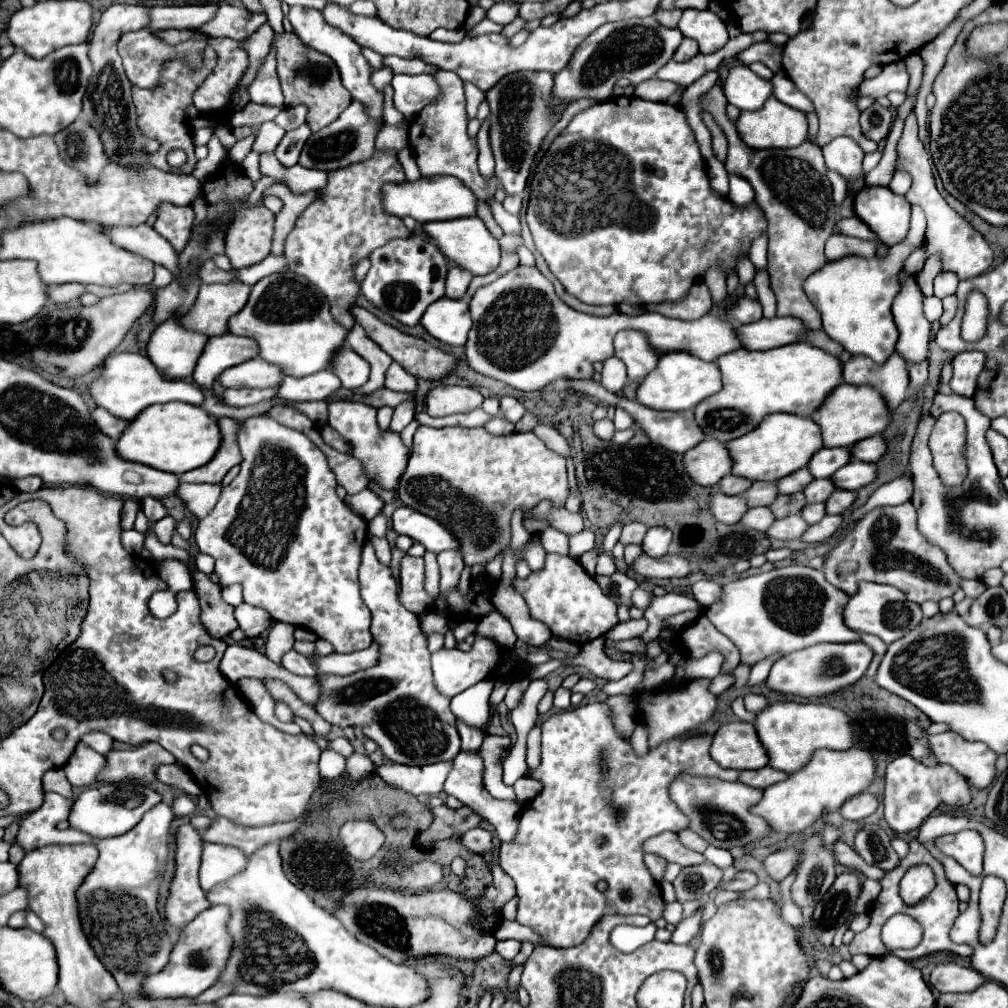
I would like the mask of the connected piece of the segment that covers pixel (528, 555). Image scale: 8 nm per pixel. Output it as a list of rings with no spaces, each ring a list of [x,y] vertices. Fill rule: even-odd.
[[[531,536],[531,540],[527,542],[525,550],[523,550],[523,558],[529,564],[531,570],[541,570],[545,564],[545,550],[541,546],[539,536]]]

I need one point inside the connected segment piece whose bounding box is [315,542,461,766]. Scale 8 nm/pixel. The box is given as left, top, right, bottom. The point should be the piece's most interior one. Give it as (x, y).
(395, 703)

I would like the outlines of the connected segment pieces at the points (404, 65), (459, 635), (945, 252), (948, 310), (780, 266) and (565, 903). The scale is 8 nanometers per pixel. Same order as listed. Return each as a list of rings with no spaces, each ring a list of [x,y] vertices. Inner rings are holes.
[[[385,58],[383,60],[385,66],[391,66],[395,74],[421,74],[421,72],[429,72],[429,74],[435,74],[439,72],[437,66],[431,66],[431,64],[425,64],[423,60],[401,60],[401,58]]]
[[[470,618],[462,620],[462,622],[459,623],[459,626],[457,626],[455,630],[453,630],[456,643],[461,642],[462,640],[465,639],[465,637],[474,633],[476,628],[477,620]]]
[[[913,110],[909,112],[909,116],[905,120],[903,136],[899,138],[899,144],[897,144],[895,166],[907,170],[913,176],[913,186],[907,192],[907,201],[911,205],[921,206],[925,212],[927,220],[926,239],[928,241],[927,256],[930,257],[935,252],[939,252],[941,258],[943,258],[943,270],[955,272],[959,276],[959,280],[967,280],[967,278],[983,274],[993,264],[993,250],[985,242],[985,238],[969,222],[965,222],[939,194],[939,190],[935,186],[935,178],[933,178],[931,156],[929,156],[929,152],[925,152],[923,144],[917,138],[917,118],[915,118]]]
[[[955,294],[945,296],[945,298],[943,298],[943,316],[941,316],[941,320],[939,320],[941,326],[949,324],[951,318],[955,316],[955,312],[957,312],[957,296],[955,296]]]
[[[715,84],[703,96],[703,110],[715,116],[715,122],[723,128],[729,140],[729,154],[725,168],[729,174],[737,174],[755,190],[757,204],[767,218],[769,234],[769,256],[767,270],[771,276],[771,290],[777,298],[777,316],[801,318],[811,330],[821,328],[821,316],[803,292],[805,276],[819,270],[827,258],[823,254],[825,240],[833,234],[837,222],[835,204],[831,200],[831,186],[827,180],[827,168],[819,146],[803,142],[797,148],[787,150],[753,150],[737,134],[735,124],[725,114],[725,94],[719,84]]]
[[[595,702],[595,704],[587,704],[587,706],[579,706],[579,708],[573,708],[573,710],[561,710],[559,714],[553,714],[551,718],[547,718],[543,724],[541,724],[541,732],[543,732],[543,740],[541,740],[541,764],[539,768],[534,771],[529,771],[528,776],[531,778],[537,778],[543,782],[543,792],[537,794],[531,802],[526,804],[521,812],[517,834],[515,836],[515,842],[513,844],[501,844],[501,850],[499,850],[499,858],[501,858],[501,868],[515,880],[515,886],[517,886],[517,898],[519,898],[519,912],[517,912],[517,898],[511,898],[505,906],[503,906],[503,918],[505,920],[515,920],[517,916],[517,922],[519,924],[525,924],[529,928],[533,928],[537,934],[541,934],[549,946],[555,946],[555,948],[571,948],[571,946],[577,946],[581,944],[593,930],[593,926],[607,914],[643,914],[643,916],[649,916],[651,922],[659,920],[661,918],[661,912],[665,910],[665,900],[661,896],[661,888],[659,884],[655,884],[653,876],[649,874],[645,862],[643,862],[643,842],[651,836],[657,836],[661,832],[681,832],[689,826],[689,820],[685,820],[685,814],[677,808],[677,804],[673,804],[673,800],[669,798],[669,784],[681,774],[691,774],[691,776],[705,776],[705,778],[719,778],[719,780],[729,780],[729,782],[737,782],[739,780],[739,772],[733,772],[733,770],[723,770],[711,756],[709,756],[709,748],[711,748],[711,740],[713,736],[711,734],[691,734],[691,736],[683,736],[683,738],[673,738],[673,740],[667,740],[665,744],[659,744],[657,748],[649,748],[649,752],[645,756],[637,756],[631,748],[631,742],[629,738],[623,738],[617,730],[615,730],[615,724],[613,724],[613,714],[611,714],[611,708],[605,704],[605,702]],[[599,880],[605,880],[609,884],[609,888],[605,892],[599,892],[597,890],[597,882]]]

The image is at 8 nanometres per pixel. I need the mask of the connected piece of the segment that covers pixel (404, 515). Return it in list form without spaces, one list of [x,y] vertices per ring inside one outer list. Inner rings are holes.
[[[399,506],[393,512],[393,528],[399,534],[411,536],[415,542],[423,544],[427,550],[439,554],[443,550],[459,550],[457,538],[441,522],[425,516],[409,506]]]

